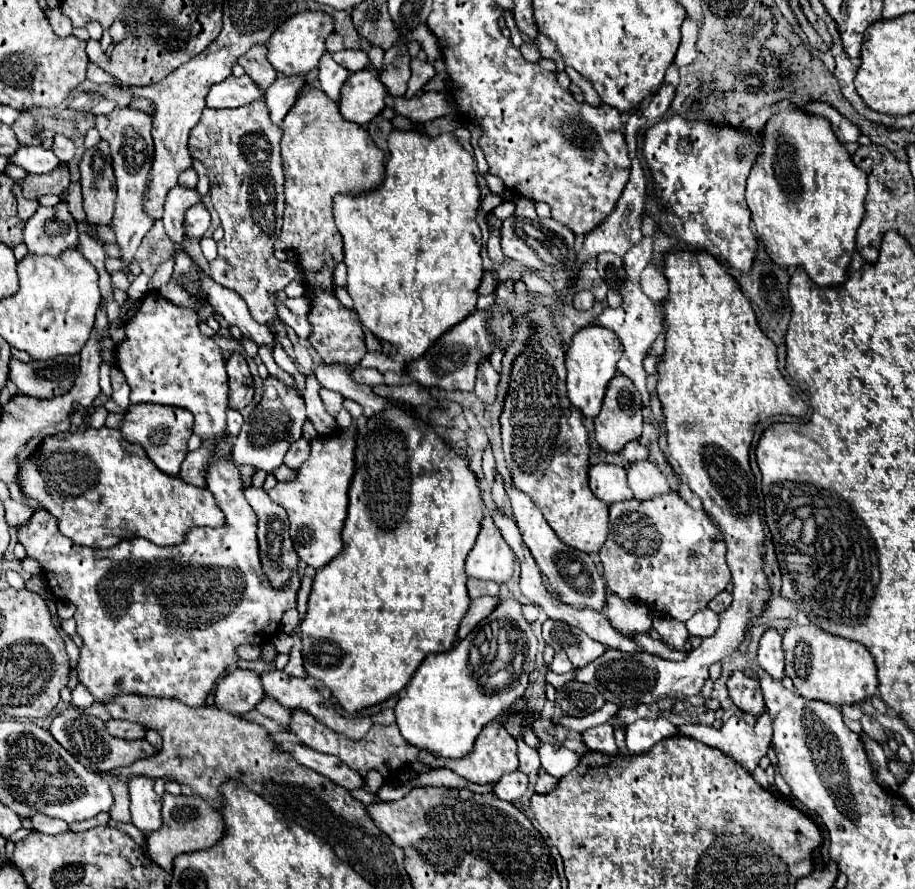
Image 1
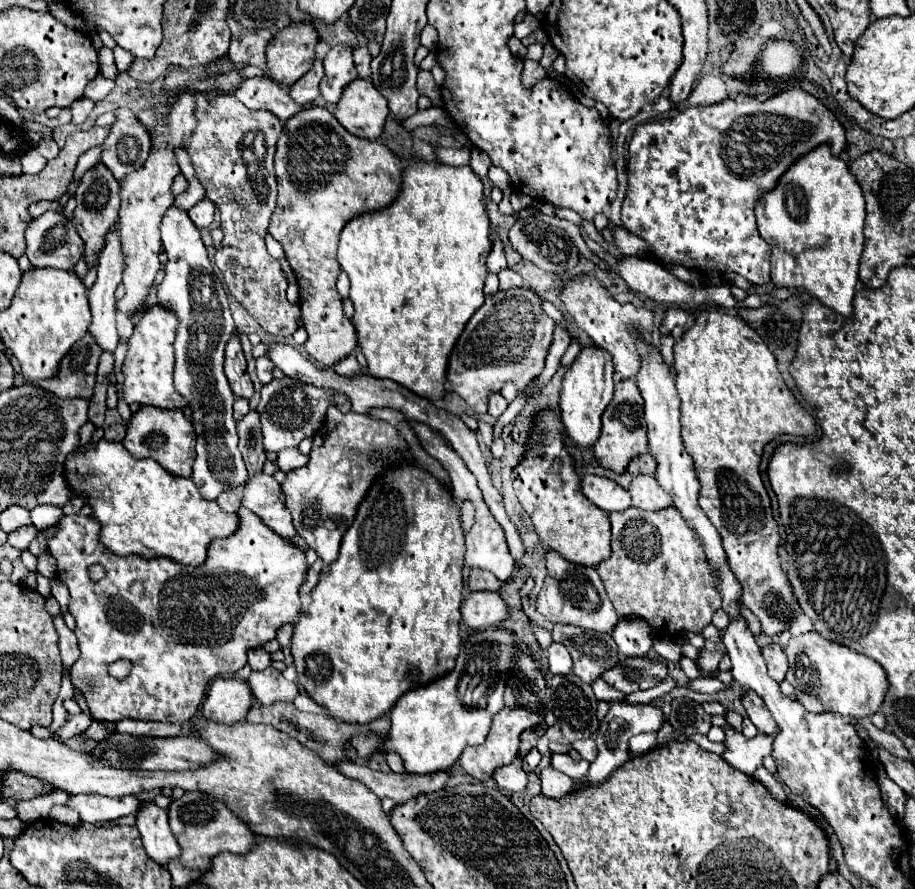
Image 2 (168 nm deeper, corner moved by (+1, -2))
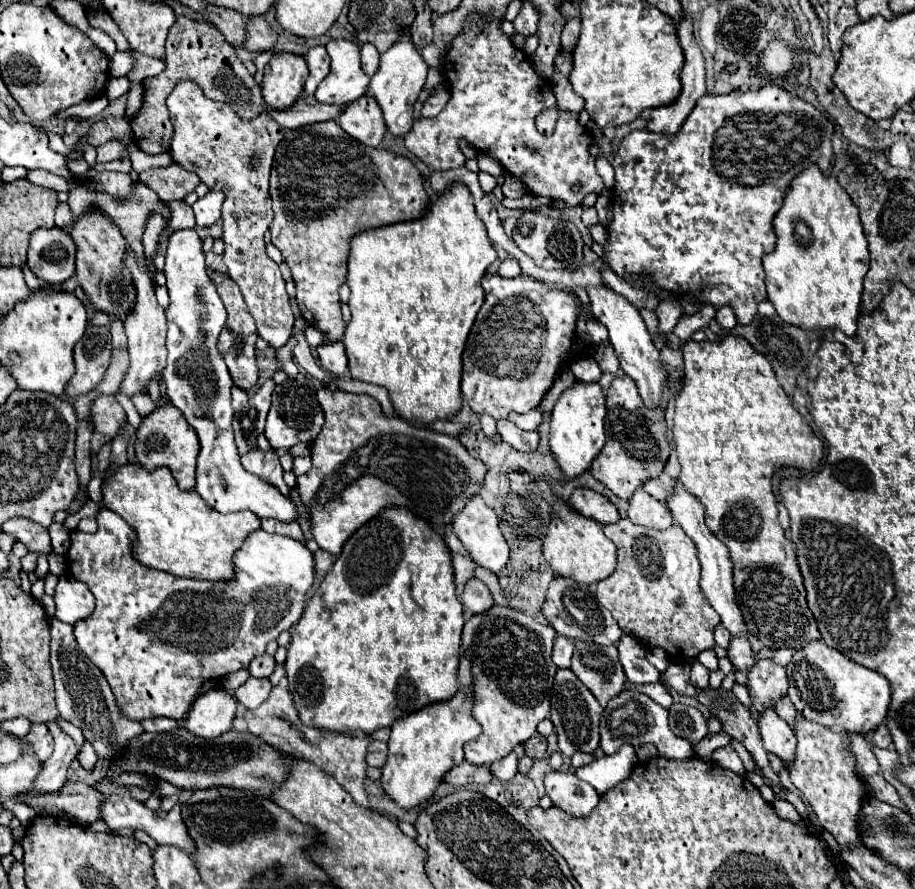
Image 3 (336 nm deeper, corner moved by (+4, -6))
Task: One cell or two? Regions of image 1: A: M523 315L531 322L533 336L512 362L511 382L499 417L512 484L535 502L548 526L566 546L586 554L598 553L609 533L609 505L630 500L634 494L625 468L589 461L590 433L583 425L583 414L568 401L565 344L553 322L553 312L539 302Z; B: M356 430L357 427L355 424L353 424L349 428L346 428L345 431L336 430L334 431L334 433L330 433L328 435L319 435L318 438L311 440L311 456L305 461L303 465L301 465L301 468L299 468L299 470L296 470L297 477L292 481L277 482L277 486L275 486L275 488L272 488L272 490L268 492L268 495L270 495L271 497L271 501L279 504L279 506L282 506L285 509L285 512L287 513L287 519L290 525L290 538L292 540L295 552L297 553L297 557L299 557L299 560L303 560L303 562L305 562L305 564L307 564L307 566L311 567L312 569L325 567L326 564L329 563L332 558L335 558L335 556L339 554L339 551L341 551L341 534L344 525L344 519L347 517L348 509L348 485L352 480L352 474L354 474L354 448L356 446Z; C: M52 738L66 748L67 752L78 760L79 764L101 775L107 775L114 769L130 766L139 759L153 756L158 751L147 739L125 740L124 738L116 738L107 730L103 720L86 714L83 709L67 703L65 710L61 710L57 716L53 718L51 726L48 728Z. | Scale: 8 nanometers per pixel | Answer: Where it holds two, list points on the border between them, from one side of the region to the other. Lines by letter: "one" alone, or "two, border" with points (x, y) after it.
A: two, border (591, 462), (588, 467), (587, 485), (596, 497), (608, 505)
B: one
C: one

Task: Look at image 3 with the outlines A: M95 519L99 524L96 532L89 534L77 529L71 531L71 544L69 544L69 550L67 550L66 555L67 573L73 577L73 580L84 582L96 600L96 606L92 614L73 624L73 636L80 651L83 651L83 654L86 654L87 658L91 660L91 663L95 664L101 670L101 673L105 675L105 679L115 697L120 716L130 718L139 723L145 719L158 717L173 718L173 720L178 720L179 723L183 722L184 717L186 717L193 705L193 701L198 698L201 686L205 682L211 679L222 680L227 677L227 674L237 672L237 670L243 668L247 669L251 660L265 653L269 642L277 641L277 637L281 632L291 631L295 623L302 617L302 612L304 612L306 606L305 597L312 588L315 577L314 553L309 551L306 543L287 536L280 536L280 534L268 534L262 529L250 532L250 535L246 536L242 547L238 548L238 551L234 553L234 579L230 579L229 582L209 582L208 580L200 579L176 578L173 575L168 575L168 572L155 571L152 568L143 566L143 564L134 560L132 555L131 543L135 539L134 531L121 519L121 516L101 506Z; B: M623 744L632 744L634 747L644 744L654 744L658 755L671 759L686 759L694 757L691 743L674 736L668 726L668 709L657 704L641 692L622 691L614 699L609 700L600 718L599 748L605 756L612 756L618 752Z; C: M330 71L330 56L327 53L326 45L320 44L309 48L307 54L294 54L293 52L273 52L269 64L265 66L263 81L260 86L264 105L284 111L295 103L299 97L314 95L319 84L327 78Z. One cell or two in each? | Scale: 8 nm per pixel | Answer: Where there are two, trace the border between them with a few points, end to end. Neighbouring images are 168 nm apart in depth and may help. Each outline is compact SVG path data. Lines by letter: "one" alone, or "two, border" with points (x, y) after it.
A: one
B: one
C: two, border (304, 55), (303, 58), (306, 61), (308, 75), (303, 85), (302, 95)

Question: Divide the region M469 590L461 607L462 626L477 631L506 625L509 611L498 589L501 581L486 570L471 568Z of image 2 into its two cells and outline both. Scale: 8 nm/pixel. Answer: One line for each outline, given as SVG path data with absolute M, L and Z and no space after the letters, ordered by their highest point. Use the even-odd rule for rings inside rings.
M471 568L469 574L470 592L475 592L477 590L498 591L500 588L501 581L498 581L494 575L486 570Z
M498 591L469 592L461 607L462 626L477 631L506 625L509 611Z

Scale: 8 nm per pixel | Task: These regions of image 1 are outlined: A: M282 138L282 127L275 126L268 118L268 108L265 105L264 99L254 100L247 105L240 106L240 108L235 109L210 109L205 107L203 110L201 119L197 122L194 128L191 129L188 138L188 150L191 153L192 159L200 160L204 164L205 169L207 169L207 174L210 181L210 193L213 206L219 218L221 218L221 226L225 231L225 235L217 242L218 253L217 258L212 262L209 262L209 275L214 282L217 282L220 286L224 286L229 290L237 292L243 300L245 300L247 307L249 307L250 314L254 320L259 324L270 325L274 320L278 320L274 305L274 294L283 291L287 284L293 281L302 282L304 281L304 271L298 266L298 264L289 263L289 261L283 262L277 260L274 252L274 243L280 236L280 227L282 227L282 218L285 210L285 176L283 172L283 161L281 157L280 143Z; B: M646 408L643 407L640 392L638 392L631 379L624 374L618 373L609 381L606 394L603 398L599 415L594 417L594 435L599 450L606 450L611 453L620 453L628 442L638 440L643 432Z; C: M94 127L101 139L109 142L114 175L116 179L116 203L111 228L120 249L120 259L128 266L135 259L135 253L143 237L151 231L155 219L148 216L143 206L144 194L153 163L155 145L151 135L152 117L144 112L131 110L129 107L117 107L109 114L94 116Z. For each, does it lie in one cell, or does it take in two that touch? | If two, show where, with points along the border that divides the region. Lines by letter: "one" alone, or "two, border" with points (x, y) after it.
A: one
B: one
C: one

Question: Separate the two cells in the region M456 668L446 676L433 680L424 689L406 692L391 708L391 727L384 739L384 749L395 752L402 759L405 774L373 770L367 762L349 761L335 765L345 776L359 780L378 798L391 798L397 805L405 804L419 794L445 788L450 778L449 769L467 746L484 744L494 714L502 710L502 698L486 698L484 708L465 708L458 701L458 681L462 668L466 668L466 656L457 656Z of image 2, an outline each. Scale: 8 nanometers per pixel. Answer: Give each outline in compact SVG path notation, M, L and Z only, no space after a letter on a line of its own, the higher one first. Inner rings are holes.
M457 656L456 668L446 676L433 680L424 689L406 692L391 708L391 727L384 739L384 749L402 759L405 775L432 774L450 769L467 746L484 744L494 714L502 710L502 698L486 698L484 708L465 708L458 701L458 681L466 656Z
M349 761L335 765L345 776L359 780L378 798L391 798L397 805L405 804L419 794L445 788L450 778L449 769L423 775L405 775L373 770L367 762Z

